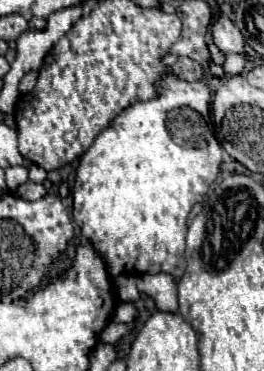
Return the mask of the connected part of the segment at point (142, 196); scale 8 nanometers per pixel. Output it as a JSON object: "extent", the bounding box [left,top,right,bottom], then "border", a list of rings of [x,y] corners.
{"extent":[72,73,222,279],"border":[[[164,73],[158,81],[156,81],[156,91],[158,95],[150,101],[138,101],[132,103],[130,107],[126,107],[122,113],[118,113],[114,117],[114,121],[96,137],[96,141],[92,143],[92,147],[82,155],[82,161],[76,171],[74,189],[72,189],[72,197],[74,197],[74,209],[72,209],[72,217],[78,223],[78,227],[82,229],[82,235],[86,239],[90,239],[90,243],[102,253],[102,257],[106,259],[106,265],[110,269],[110,273],[116,277],[124,271],[142,271],[142,273],[174,273],[176,279],[180,279],[180,275],[186,269],[186,261],[184,261],[184,247],[186,247],[186,219],[190,209],[202,201],[202,197],[206,195],[210,183],[216,181],[218,173],[220,173],[220,163],[222,163],[222,147],[216,141],[212,129],[208,127],[208,117],[210,117],[210,103],[212,103],[212,89],[204,83],[204,81],[184,81],[178,79],[172,73]]]}

